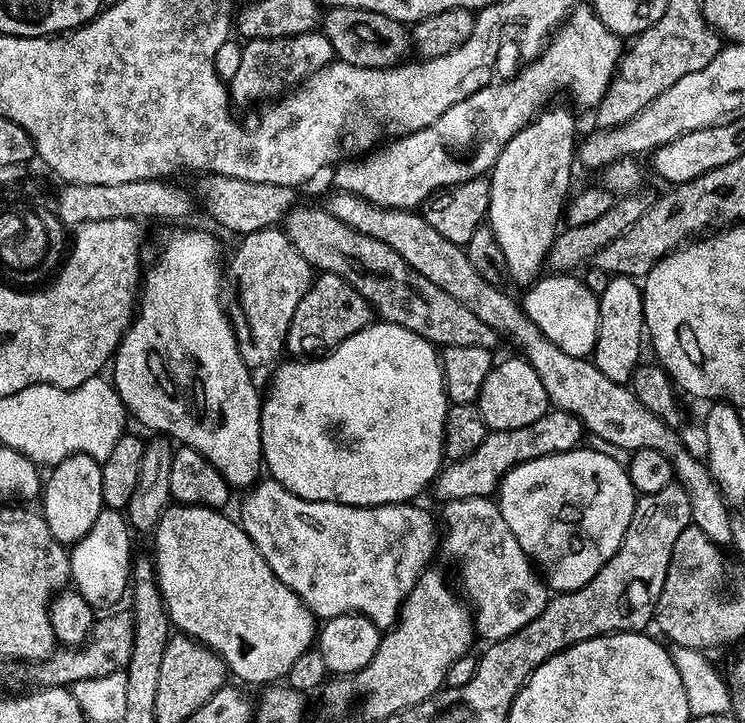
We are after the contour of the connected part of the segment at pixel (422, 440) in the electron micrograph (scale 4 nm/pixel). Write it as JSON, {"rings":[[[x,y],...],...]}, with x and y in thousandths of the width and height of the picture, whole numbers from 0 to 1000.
{"rings":[[[501,445],[493,454],[481,456],[481,462],[464,467],[464,473],[459,473],[439,490],[430,490],[423,495],[392,495],[385,499],[388,503],[377,502],[369,510],[372,515],[365,520],[365,533],[361,534],[360,544],[357,541],[353,544],[349,560],[349,604],[358,657],[408,692],[436,692],[482,703],[557,693],[560,690],[557,686],[568,675],[573,676],[579,671],[597,640],[596,591],[604,555],[596,538],[596,513],[591,505],[591,495],[592,488],[587,477],[579,476],[572,467],[533,448]]]}

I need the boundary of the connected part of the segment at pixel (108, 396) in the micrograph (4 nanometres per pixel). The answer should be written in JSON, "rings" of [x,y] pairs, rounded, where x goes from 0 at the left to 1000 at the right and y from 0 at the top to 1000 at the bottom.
{"rings":[[[138,519],[121,523],[103,537],[86,537],[86,625],[93,625],[95,631],[115,628],[136,639],[148,633],[148,622],[153,622],[162,603],[168,602],[166,575],[169,577],[169,566],[156,542],[156,533]]]}

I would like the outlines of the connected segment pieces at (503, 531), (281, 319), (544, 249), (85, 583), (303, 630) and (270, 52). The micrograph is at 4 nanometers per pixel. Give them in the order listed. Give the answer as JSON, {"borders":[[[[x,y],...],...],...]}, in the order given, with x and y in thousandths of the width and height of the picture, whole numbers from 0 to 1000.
{"borders":[[[[620,689],[603,692],[595,698],[593,763],[612,779],[617,790],[621,823],[634,842],[640,881],[650,888],[685,882],[706,860],[717,860],[728,849],[738,828],[737,815],[715,776],[695,755],[695,744],[679,728],[674,705],[664,690]]],[[[374,314],[337,321],[321,335],[311,361],[303,365],[303,430],[325,495],[334,509],[348,512],[377,497],[389,440],[395,440],[400,418],[416,401],[421,373]]],[[[736,147],[729,151],[711,170],[705,174],[701,180],[695,180],[695,185],[690,185],[690,191],[685,191],[685,196],[679,196],[679,202],[674,207],[674,213],[668,213],[668,219],[666,220],[666,231],[660,234],[658,239],[658,248],[660,250],[660,256],[658,257],[658,285],[655,286],[655,296],[652,300],[654,310],[660,314],[663,318],[663,329],[668,329],[668,340],[674,340],[674,353],[679,357],[679,368],[682,369],[681,380],[685,383],[687,382],[687,387],[693,393],[703,393],[702,396],[713,396],[719,391],[722,383],[732,375],[733,371],[733,361],[736,357],[736,347],[738,346],[738,340],[746,332],[749,325],[749,317],[753,314],[754,310],[754,295],[760,286],[760,278],[764,275],[765,264],[762,266],[762,259],[768,254],[768,227],[770,232],[770,223],[774,220],[776,216],[776,187],[773,188],[773,166],[770,162],[766,160],[765,156],[761,155],[757,149],[746,149],[748,147]]],[[[140,703],[132,711],[126,728],[121,728],[121,739],[115,739],[103,752],[95,754],[94,773],[97,776],[95,806],[101,817],[115,827],[126,838],[134,835],[156,835],[161,823],[174,813],[174,787],[180,779],[177,747],[172,743],[174,726],[165,707],[153,703]]],[[[232,696],[221,705],[217,716],[209,725],[207,737],[207,746],[209,746],[209,769],[207,768],[209,808],[215,812],[215,820],[226,845],[230,867],[238,876],[259,880],[262,885],[268,887],[277,895],[286,896],[301,913],[307,931],[313,936],[318,935],[319,939],[329,941],[329,943],[322,942],[329,947],[349,946],[348,949],[365,949],[372,943],[380,942],[387,934],[389,921],[395,921],[395,914],[405,905],[415,902],[420,895],[421,887],[427,880],[427,858],[405,833],[405,827],[400,827],[400,822],[395,822],[395,816],[389,816],[389,811],[384,811],[384,805],[379,805],[379,799],[373,799],[373,794],[368,794],[368,788],[362,788],[362,783],[357,783],[357,772],[352,772],[352,766],[346,766],[341,750],[328,737],[328,732],[322,729],[321,723],[313,715],[310,719],[309,715],[301,712],[306,711],[289,703],[272,703],[259,697]]],[[[430,41],[400,47],[395,53],[334,55],[325,65],[325,87],[309,113],[310,142],[321,147],[338,144],[342,138],[369,140],[447,87],[447,83],[443,58]]]]}

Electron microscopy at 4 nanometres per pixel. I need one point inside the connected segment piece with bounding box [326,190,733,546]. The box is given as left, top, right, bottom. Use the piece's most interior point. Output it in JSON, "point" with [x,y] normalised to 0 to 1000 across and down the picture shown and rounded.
{"point":[819,567]}

